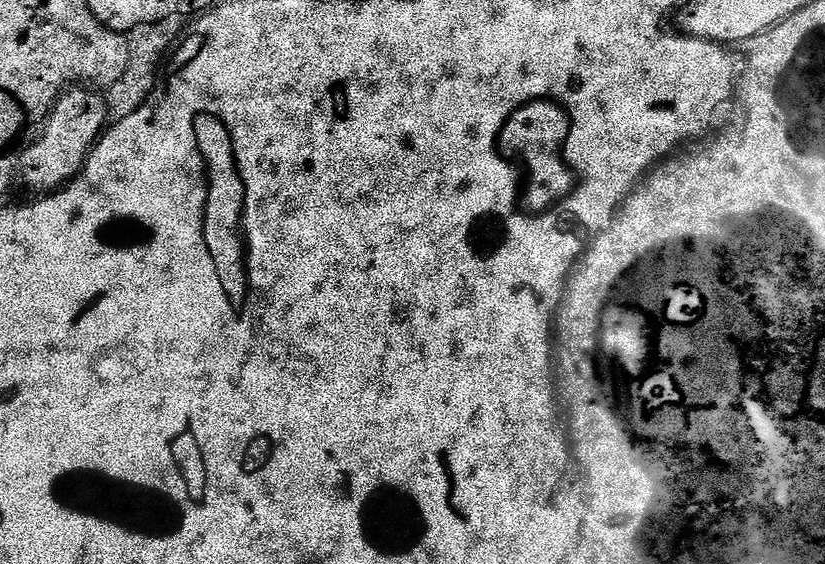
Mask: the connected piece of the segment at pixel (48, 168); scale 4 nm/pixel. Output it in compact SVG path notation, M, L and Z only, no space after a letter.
M84 86L76 87L80 88L69 87L57 99L48 114L48 119L39 129L40 137L23 149L18 180L33 192L33 197L50 196L53 192L68 187L84 171L88 154L92 151L92 145L96 143L92 136L100 138L96 128L100 128L101 117L107 114L101 93Z

